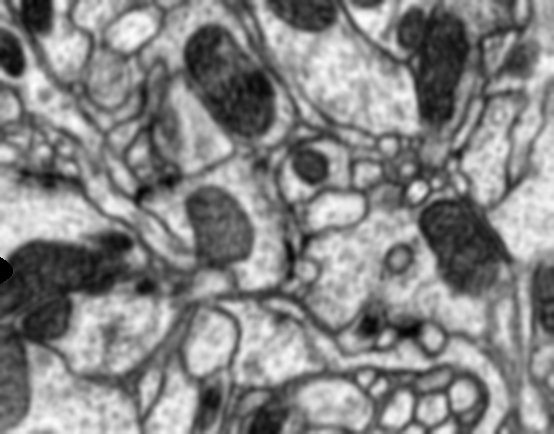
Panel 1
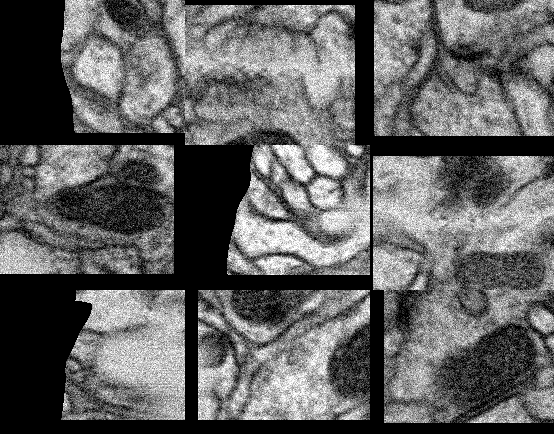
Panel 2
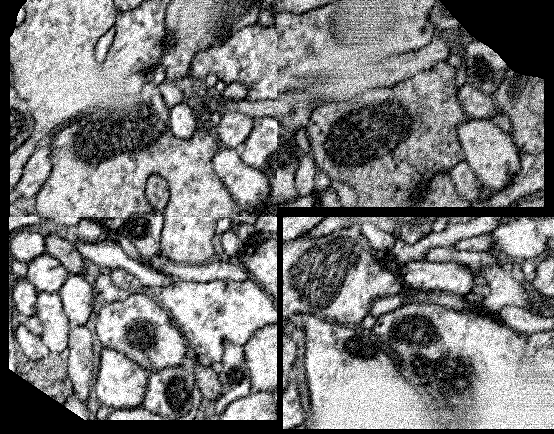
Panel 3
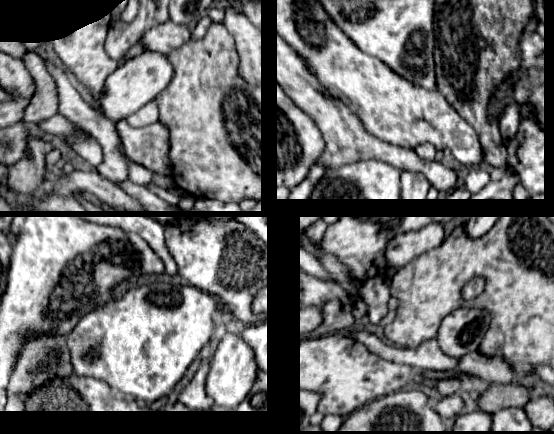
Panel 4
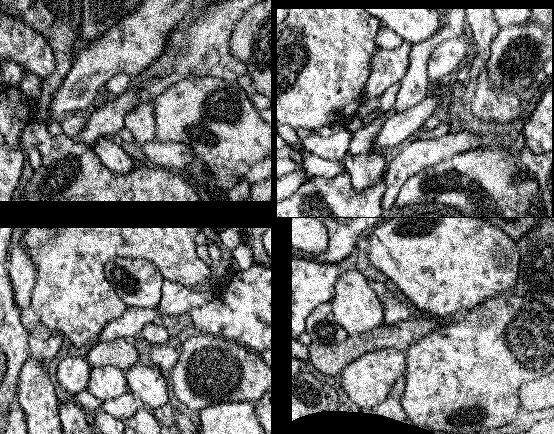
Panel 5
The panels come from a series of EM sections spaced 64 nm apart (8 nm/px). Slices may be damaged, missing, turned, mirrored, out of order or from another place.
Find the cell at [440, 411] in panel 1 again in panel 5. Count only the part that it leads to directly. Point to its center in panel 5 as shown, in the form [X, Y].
[106, 382]

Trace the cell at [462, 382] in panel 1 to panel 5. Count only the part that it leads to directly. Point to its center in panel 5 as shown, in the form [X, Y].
[72, 375]

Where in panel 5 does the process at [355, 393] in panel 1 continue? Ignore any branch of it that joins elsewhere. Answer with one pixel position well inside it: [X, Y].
[210, 370]

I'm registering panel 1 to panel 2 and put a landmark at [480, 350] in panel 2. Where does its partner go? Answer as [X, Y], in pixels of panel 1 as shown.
[442, 247]

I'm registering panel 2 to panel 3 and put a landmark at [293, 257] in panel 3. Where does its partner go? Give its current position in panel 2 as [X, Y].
[483, 13]

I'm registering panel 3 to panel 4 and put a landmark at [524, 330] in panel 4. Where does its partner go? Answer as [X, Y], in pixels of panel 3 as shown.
[91, 204]

